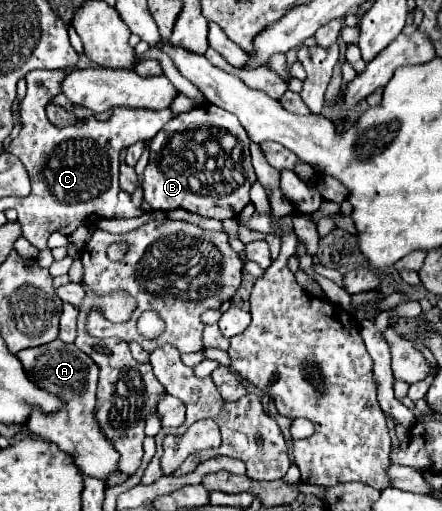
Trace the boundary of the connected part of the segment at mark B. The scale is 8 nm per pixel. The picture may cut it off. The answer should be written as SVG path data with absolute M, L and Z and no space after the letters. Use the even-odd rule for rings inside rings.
M211 104L181 116L183 120L175 118L175 128L159 130L151 142L151 158L143 172L145 200L155 210L183 208L187 212L217 220L237 218L239 212L247 206L249 188L255 182L247 132L233 114ZM199 130L223 130L223 136L231 134L235 138L235 148L229 150L229 154L223 150L223 156L215 156L213 146L217 144L201 138Z

